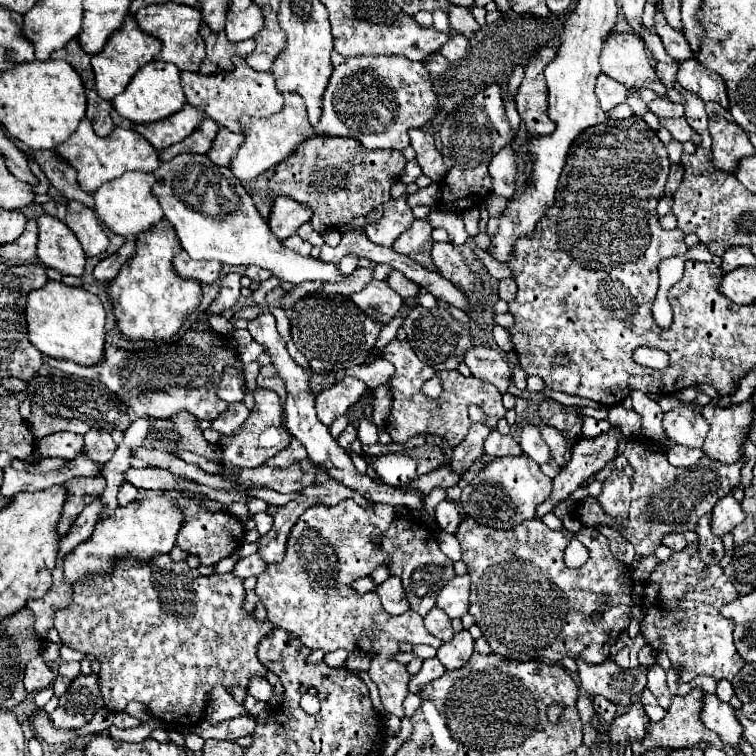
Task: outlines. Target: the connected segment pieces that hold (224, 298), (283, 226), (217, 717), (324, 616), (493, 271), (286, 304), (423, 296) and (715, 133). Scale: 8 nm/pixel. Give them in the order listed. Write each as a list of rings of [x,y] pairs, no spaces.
[[[237,272],[227,274],[227,276],[221,280],[221,292],[219,292],[219,296],[213,300],[213,304],[209,306],[211,312],[221,314],[223,310],[233,308],[233,306],[241,300],[239,280],[241,280],[241,274],[237,274]]]
[[[281,196],[273,204],[273,210],[269,216],[269,226],[277,238],[285,240],[285,238],[293,236],[299,230],[299,226],[309,220],[311,220],[311,212],[305,206],[297,204],[295,200],[291,200],[287,196]]]
[[[217,686],[217,688],[211,690],[207,704],[209,704],[209,712],[207,712],[209,718],[207,718],[207,722],[211,726],[217,726],[223,720],[231,720],[231,718],[235,718],[239,714],[249,714],[243,706],[239,706],[233,700],[233,696],[223,686]]]
[[[343,500],[335,506],[311,506],[303,512],[303,516],[295,522],[295,526],[289,532],[287,540],[287,552],[283,562],[269,564],[267,570],[257,578],[255,594],[267,608],[267,620],[273,622],[277,628],[283,628],[291,634],[295,634],[305,646],[311,650],[321,648],[323,652],[333,652],[339,648],[345,648],[349,654],[355,652],[367,652],[371,666],[369,666],[369,676],[377,684],[381,702],[385,712],[403,718],[403,700],[407,698],[407,682],[411,674],[407,672],[405,664],[399,664],[395,656],[399,654],[399,644],[407,642],[411,646],[415,644],[429,644],[433,648],[439,648],[443,642],[437,640],[433,634],[429,634],[423,626],[423,618],[417,612],[407,612],[405,616],[391,616],[383,610],[379,598],[375,592],[359,594],[353,590],[353,582],[357,576],[369,576],[375,566],[383,564],[387,560],[387,554],[379,550],[373,542],[379,534],[387,532],[391,520],[393,520],[395,508],[389,504],[375,504],[370,508],[359,506],[354,500]]]
[[[478,247],[475,250],[475,254],[477,254],[478,258],[482,260],[488,273],[492,277],[498,280],[502,280],[505,278],[513,278],[511,269],[506,264],[498,262],[490,254],[481,250]]]
[[[316,280],[316,281],[309,281],[300,284],[293,288],[293,290],[289,291],[289,294],[285,296],[285,300],[283,300],[283,308],[291,308],[291,304],[296,302],[301,297],[314,292],[319,292],[325,282]]]
[[[419,292],[415,296],[410,296],[403,300],[403,305],[415,304],[415,306],[421,306],[425,308],[435,308],[437,306],[436,298],[429,294],[429,292]]]
[[[713,114],[709,116],[709,132],[713,138],[713,164],[725,172],[733,172],[741,158],[755,154],[747,132],[735,122],[715,118]]]

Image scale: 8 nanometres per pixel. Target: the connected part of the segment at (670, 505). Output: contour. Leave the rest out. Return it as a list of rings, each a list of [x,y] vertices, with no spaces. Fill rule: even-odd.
[[[631,438],[627,440],[627,450],[625,456],[635,470],[633,476],[633,506],[631,514],[625,524],[617,526],[601,506],[597,506],[597,498],[585,496],[583,500],[575,502],[571,514],[583,524],[583,526],[611,526],[621,532],[625,540],[629,540],[635,546],[635,552],[639,556],[651,556],[663,542],[665,534],[673,532],[685,532],[685,530],[695,530],[697,520],[711,512],[715,502],[723,496],[727,496],[737,482],[741,480],[741,466],[743,462],[737,460],[735,464],[721,464],[711,460],[709,456],[703,456],[697,466],[691,468],[673,468],[667,462],[667,454],[663,450],[651,448],[655,444],[647,442],[645,438]]]

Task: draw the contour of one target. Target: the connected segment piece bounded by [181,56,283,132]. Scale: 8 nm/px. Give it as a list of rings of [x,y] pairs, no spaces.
[[[233,56],[233,70],[231,72],[217,72],[217,74],[201,74],[201,72],[181,72],[181,86],[187,96],[187,102],[205,110],[209,118],[213,118],[219,126],[229,128],[231,132],[241,132],[239,116],[271,116],[281,110],[283,94],[277,90],[273,82],[273,72],[257,72],[251,70],[249,64]]]

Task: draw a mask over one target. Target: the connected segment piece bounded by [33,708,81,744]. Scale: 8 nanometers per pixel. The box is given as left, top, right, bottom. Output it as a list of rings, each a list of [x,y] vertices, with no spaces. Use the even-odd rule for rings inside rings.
[[[37,708],[37,710],[35,710],[33,728],[35,728],[37,736],[43,738],[47,744],[65,744],[65,742],[73,740],[75,734],[81,734],[79,730],[77,730],[77,732],[59,732],[59,730],[55,730],[55,728],[51,726],[49,714],[47,714],[43,708]]]

